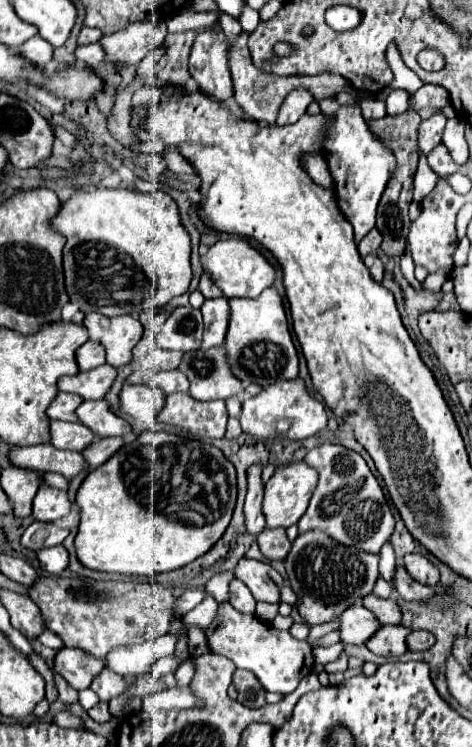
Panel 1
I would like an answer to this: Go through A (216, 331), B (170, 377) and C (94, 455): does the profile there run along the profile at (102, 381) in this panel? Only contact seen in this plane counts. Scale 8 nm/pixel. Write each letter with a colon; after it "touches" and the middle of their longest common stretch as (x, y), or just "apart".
A: apart
B: apart
C: apart

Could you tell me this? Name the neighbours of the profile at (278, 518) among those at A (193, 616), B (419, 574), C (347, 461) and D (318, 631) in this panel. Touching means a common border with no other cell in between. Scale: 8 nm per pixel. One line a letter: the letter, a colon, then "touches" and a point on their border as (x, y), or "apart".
A: apart
B: apart
C: touches (313, 490)
D: apart

